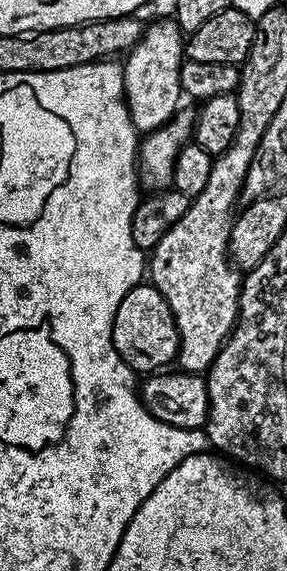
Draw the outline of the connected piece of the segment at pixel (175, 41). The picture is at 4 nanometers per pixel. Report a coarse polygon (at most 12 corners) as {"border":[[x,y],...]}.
{"border":[[145,27],[123,57],[124,104],[137,133],[181,107],[185,33]]}

